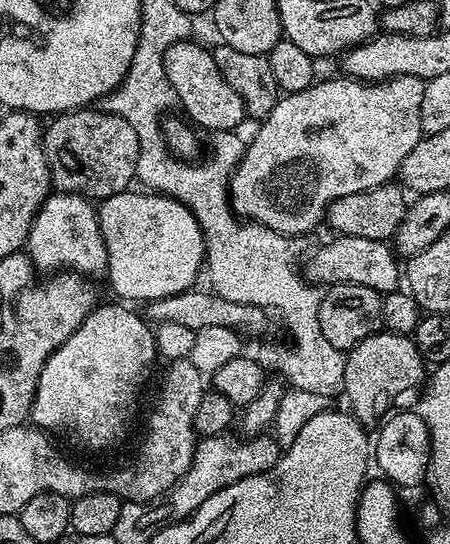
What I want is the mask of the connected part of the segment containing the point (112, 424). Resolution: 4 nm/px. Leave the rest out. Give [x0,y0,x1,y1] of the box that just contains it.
[29,303,157,448]

